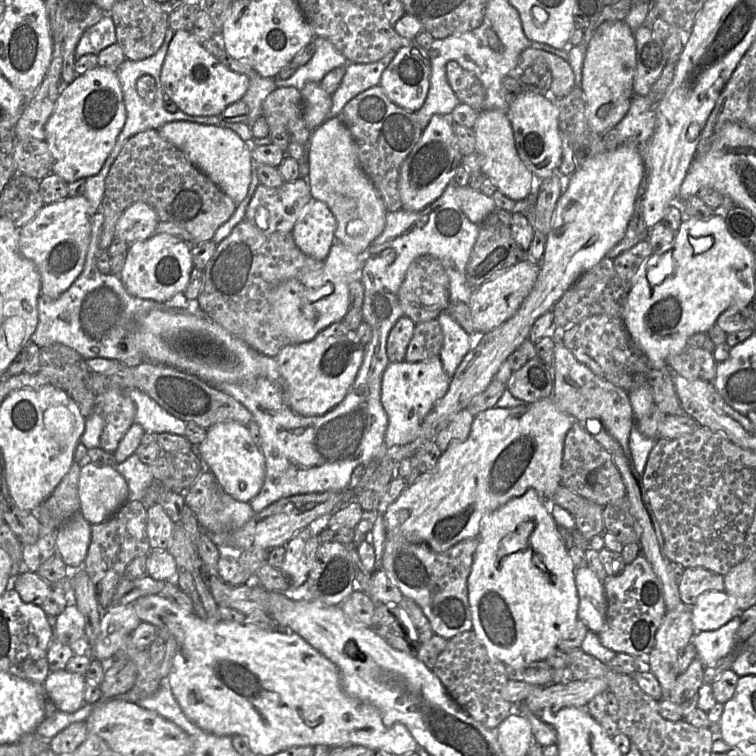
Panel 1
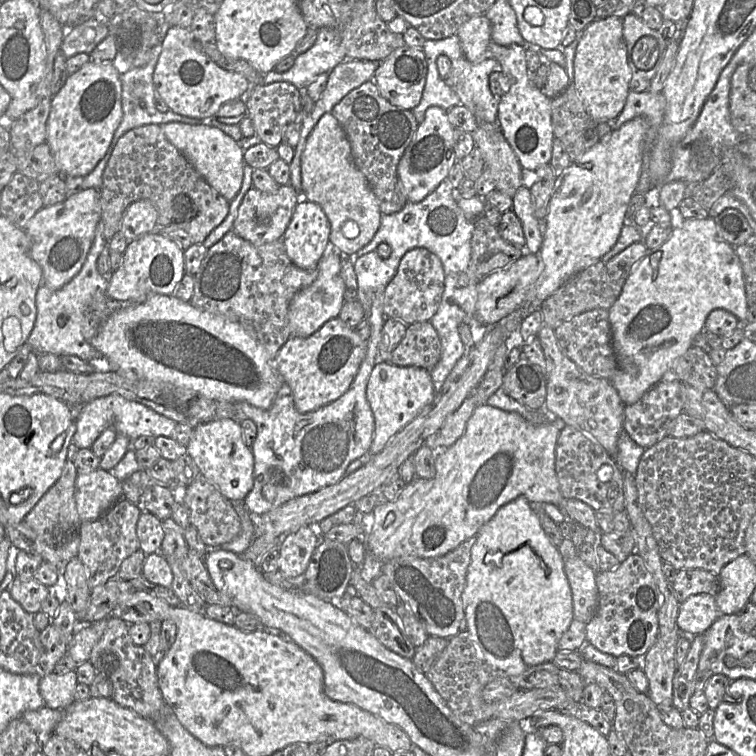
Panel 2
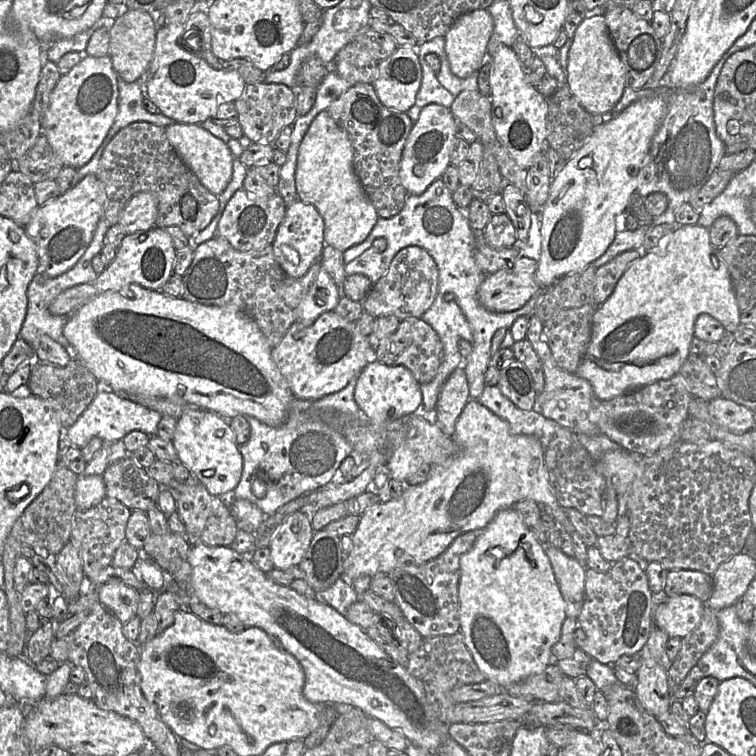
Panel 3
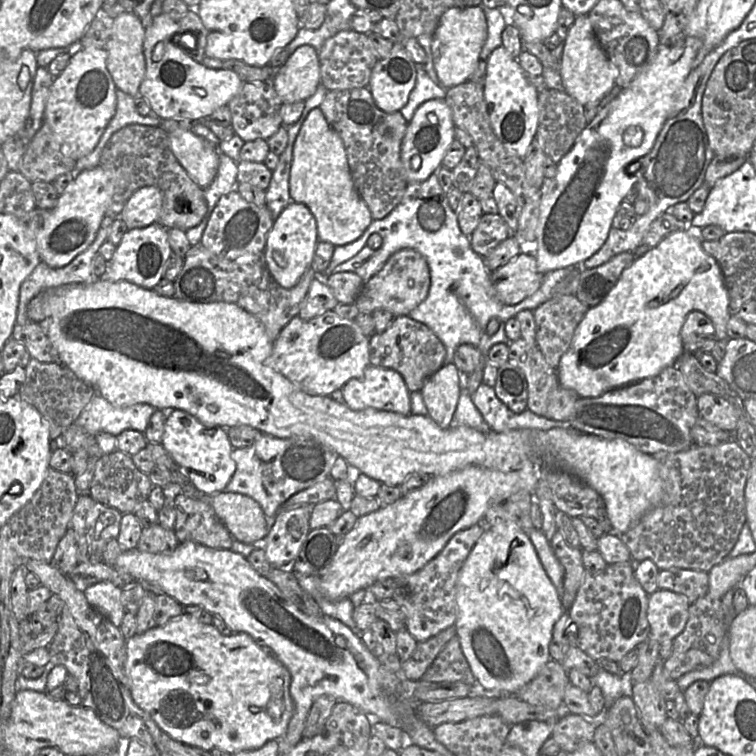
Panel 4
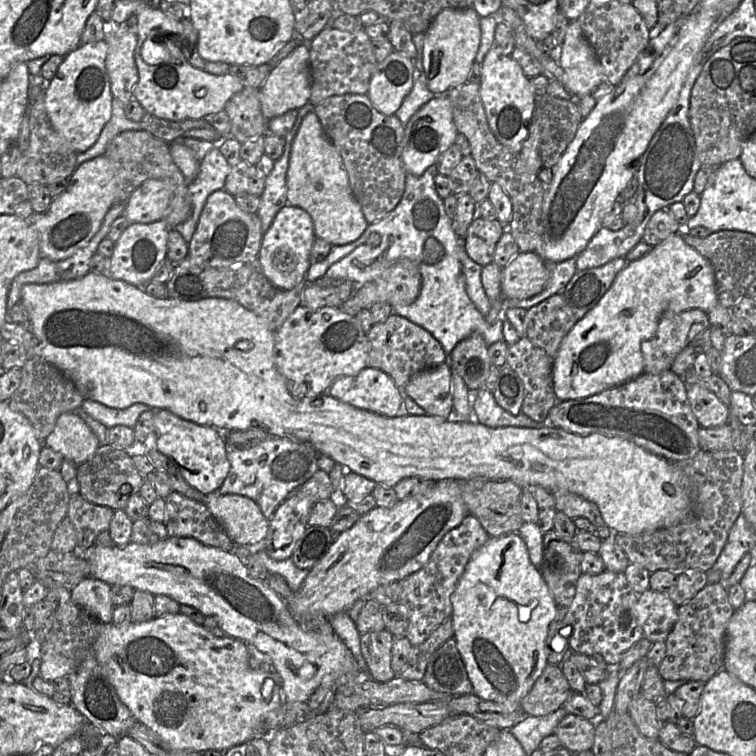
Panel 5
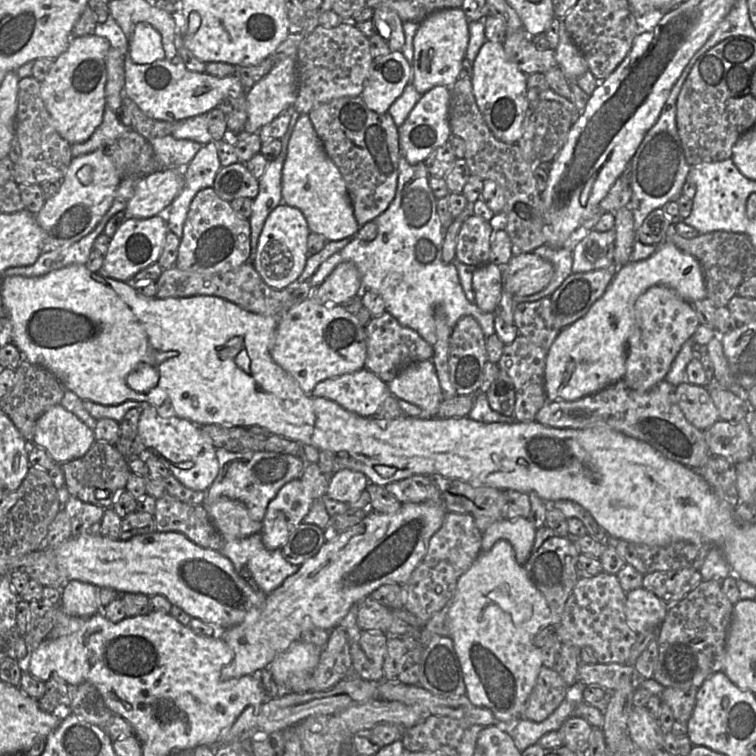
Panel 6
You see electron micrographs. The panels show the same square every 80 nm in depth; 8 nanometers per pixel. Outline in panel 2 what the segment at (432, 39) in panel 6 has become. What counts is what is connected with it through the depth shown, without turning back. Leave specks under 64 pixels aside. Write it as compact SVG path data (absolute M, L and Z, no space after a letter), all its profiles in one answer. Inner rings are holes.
M477 15L463 23L456 35L460 39L465 57L475 62L484 55L491 41L492 26L486 15Z

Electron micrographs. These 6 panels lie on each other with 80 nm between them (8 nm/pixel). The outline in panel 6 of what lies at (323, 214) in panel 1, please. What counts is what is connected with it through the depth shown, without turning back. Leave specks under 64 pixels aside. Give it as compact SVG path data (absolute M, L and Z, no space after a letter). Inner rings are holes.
M282 202L271 211L259 236L253 261L255 269L268 286L283 290L298 279L308 258L307 238L310 233L307 220L298 208Z

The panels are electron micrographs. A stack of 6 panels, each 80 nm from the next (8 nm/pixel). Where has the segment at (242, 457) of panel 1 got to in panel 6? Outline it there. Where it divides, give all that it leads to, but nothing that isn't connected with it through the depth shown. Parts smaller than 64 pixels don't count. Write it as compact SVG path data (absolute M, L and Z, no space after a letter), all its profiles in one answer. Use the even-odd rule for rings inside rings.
M169 404L146 406L140 415L138 437L147 454L155 456L185 487L206 492L219 472L216 447L199 425L176 416Z

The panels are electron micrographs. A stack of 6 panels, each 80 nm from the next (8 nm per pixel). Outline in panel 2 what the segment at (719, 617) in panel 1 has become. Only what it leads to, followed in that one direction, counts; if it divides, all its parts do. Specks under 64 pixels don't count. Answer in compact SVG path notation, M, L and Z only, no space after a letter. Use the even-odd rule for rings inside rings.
M692 595L680 603L677 626L683 635L703 635L721 614L714 595Z

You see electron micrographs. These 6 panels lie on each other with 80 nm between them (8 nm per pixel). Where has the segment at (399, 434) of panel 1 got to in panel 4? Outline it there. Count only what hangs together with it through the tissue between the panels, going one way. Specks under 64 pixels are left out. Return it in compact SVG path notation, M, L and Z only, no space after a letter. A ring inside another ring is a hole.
M369 365L362 376L352 378L340 389L343 403L353 410L373 408L377 410L410 414L411 400L402 375L390 368Z

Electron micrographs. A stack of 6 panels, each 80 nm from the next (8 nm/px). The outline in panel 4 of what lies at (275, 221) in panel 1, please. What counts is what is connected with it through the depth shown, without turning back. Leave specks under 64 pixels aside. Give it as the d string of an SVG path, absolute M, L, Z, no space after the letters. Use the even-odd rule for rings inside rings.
M236 190L224 194L211 212L200 244L213 254L236 260L247 254L264 251L267 235L274 224L270 210L247 202Z

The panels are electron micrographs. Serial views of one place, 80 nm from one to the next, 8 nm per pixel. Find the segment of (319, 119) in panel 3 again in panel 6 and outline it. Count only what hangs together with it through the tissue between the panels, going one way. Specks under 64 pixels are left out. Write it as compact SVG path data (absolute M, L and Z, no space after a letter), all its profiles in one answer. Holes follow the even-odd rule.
M308 114L300 115L289 139L288 152L282 169L282 202L301 210L310 231L324 236L328 241L356 237L355 235L360 228L343 176L327 155Z

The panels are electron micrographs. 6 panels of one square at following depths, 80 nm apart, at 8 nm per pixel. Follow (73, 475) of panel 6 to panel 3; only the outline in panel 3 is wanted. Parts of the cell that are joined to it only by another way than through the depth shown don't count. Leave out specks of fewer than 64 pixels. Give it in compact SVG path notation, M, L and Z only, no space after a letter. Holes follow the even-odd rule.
M132 456L109 463L102 474L105 483L105 498L113 498L132 511L146 512L157 508L157 499L162 488L138 466Z

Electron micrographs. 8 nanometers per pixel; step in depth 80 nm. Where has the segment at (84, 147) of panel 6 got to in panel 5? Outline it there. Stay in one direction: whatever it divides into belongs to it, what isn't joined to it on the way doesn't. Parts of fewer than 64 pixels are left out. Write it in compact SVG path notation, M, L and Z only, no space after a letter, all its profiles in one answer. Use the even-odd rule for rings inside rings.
M113 98L112 101L112 116L104 126L99 138L94 145L87 151L78 153L76 157L76 166L79 166L85 161L104 155L110 141L119 133L127 130L142 130L145 129L145 124L141 121L133 121L126 117L124 104Z

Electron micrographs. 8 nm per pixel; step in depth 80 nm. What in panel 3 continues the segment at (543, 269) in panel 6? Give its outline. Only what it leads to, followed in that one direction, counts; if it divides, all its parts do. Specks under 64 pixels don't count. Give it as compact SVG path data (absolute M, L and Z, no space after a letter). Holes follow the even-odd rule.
M520 256L512 264L487 275L479 287L479 301L489 311L502 313L524 306L540 290L536 280L538 261Z

